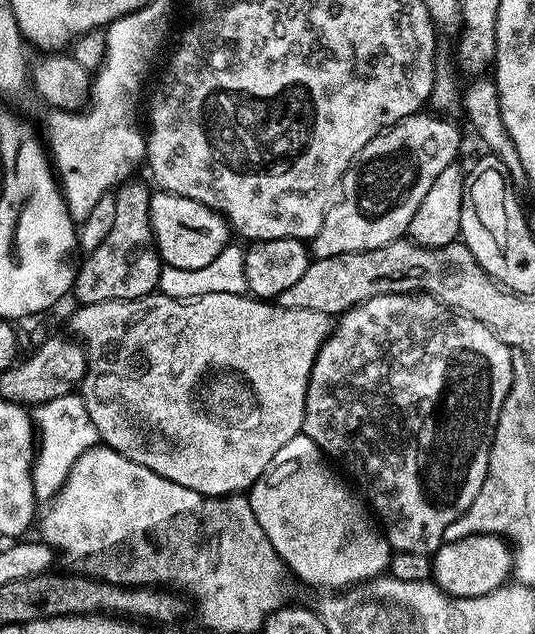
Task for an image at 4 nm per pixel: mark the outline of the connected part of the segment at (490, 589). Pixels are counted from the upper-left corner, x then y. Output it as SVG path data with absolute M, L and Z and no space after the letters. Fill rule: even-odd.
M470 535L452 543L444 542L434 551L435 560L431 563L431 571L435 574L433 582L445 594L458 599L494 595L513 575L512 548L508 540L497 535Z

